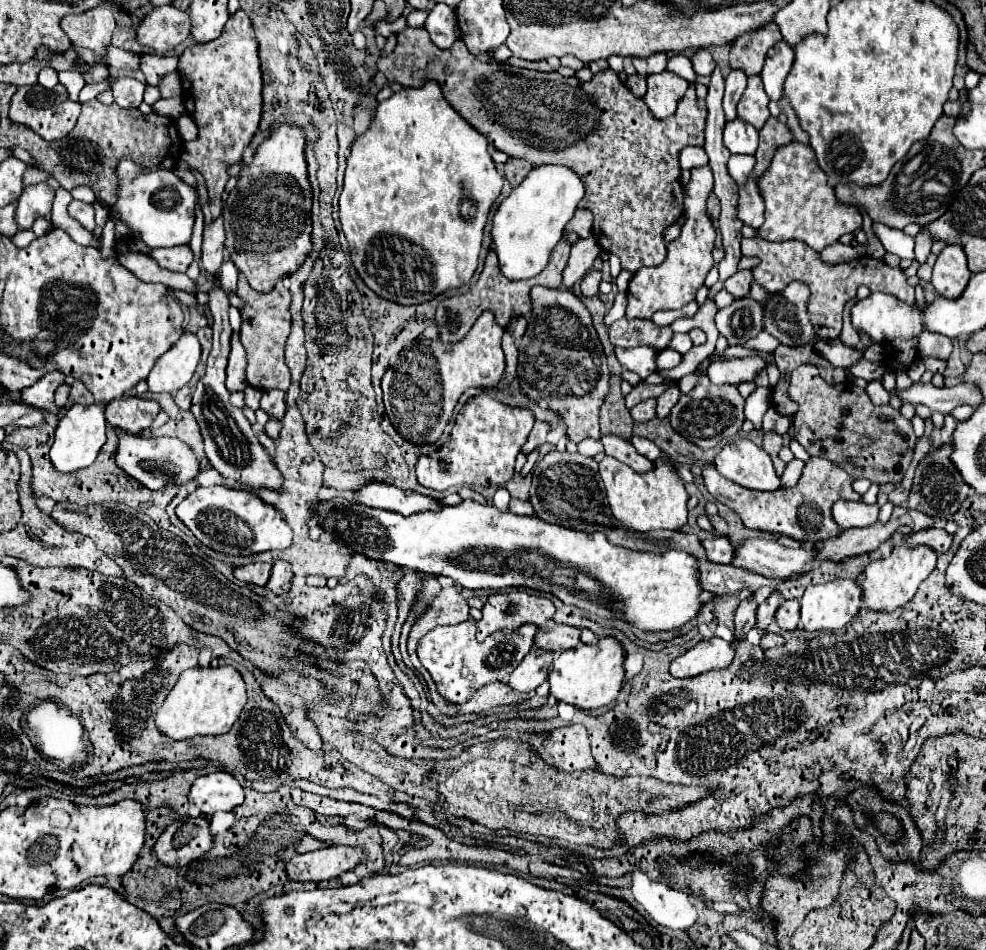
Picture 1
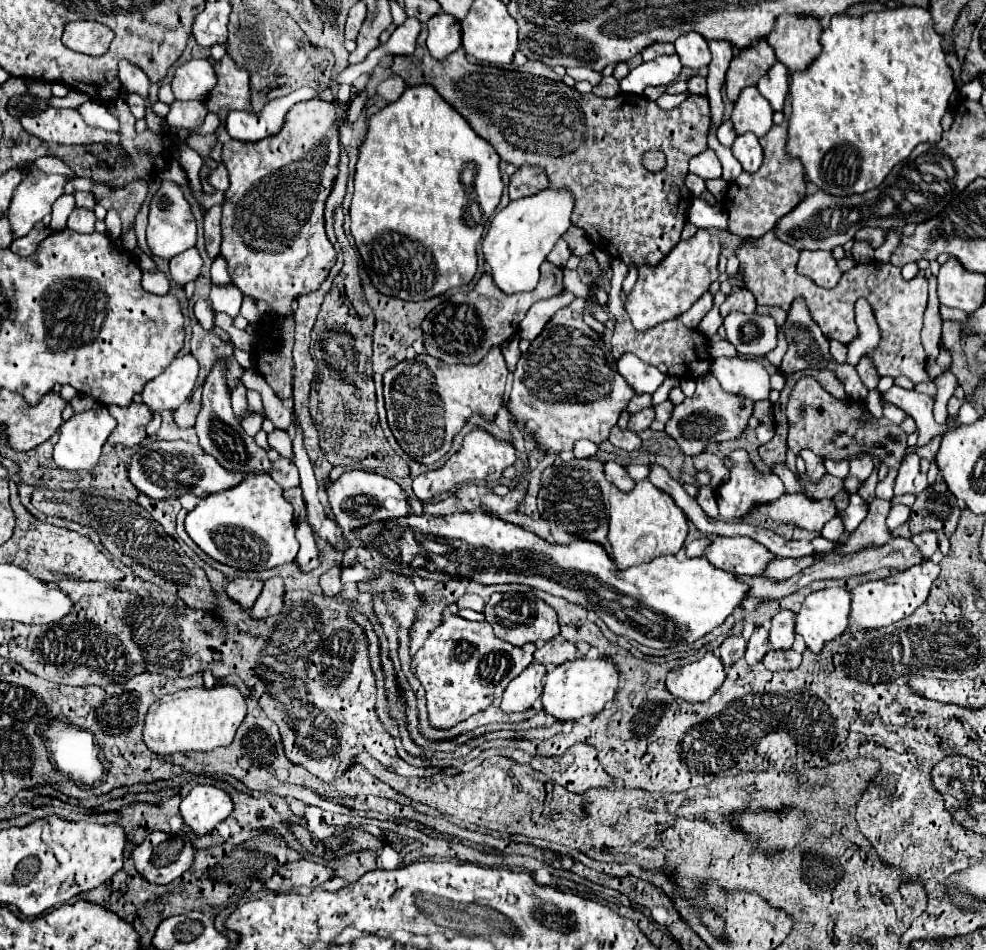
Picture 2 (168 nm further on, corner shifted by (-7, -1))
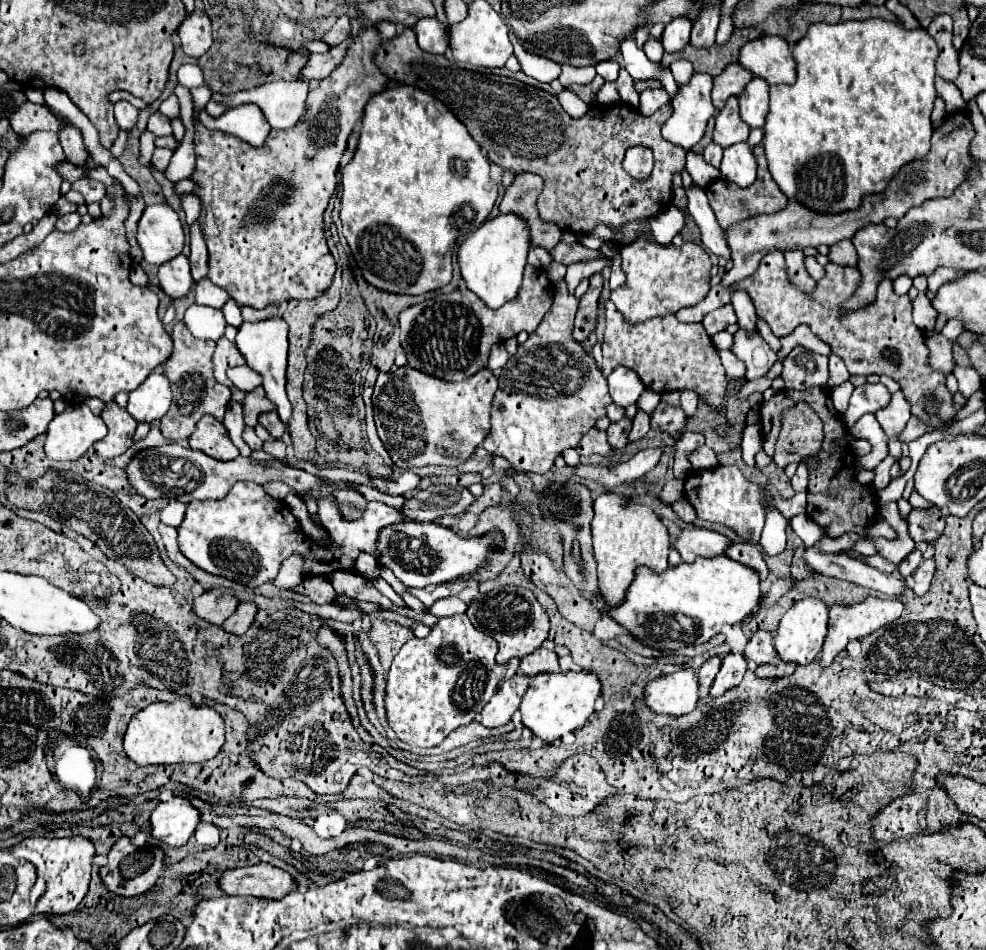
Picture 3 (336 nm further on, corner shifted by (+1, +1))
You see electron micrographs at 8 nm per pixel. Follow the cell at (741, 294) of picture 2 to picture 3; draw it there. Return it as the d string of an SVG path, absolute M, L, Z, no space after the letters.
M726 303L726 305L718 307L716 311L712 311L710 315L706 315L706 317L702 319L702 325L704 325L704 329L706 329L708 335L714 335L714 333L726 329L728 325L734 325L736 321L738 321L738 319L736 319L734 307L732 307L730 303Z

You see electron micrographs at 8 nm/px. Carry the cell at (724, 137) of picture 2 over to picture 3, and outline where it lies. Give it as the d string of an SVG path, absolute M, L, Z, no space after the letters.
M710 141L710 143L706 145L706 149L704 149L704 159L706 159L708 163L712 163L714 167L718 167L720 161L722 161L722 151L724 151L724 149L722 149L718 143Z

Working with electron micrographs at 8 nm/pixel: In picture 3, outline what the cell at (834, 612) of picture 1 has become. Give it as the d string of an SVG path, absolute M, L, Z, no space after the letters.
M806 597L806 599L796 601L786 611L786 615L782 617L782 621L778 625L776 637L774 637L774 647L784 661L794 661L794 663L800 663L800 665L808 665L818 657L818 653L824 645L824 639L828 635L828 609L830 607L822 599Z

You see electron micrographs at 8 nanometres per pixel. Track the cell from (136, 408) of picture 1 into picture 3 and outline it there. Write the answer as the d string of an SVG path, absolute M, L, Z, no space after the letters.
M106 403L100 417L108 425L108 435L102 441L94 443L94 451L104 459L122 455L132 445L132 435L138 423L126 409L118 407L116 403Z

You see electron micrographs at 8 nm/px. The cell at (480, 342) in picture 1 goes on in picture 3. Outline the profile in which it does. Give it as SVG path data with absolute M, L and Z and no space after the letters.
M406 365L398 369L398 377L406 377L406 381L410 381L410 393L414 393L414 405L418 405L418 417L422 417L426 453L446 453L450 461L466 461L490 431L490 409L498 389L494 373L484 367L476 375L454 383L442 381L428 373L418 373L418 369Z

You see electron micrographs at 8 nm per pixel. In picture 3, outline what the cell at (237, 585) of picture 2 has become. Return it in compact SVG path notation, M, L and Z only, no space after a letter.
M226 587L204 591L194 599L196 615L214 625L222 625L236 611L236 607L238 607L238 599L234 597L234 591Z

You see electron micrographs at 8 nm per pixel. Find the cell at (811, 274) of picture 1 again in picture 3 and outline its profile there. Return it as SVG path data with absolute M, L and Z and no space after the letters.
M772 251L768 253L758 271L730 287L720 284L712 286L700 303L692 307L684 307L676 313L680 323L698 323L722 303L730 303L734 289L748 289L750 299L756 305L756 313L768 321L770 329L776 337L790 335L800 323L810 325L810 329L832 347L832 353L844 359L848 371L852 375L888 375L902 385L906 399L912 405L912 415L918 415L932 429L954 419L954 403L952 393L946 389L944 375L930 371L926 365L928 347L924 343L924 333L912 321L912 301L908 295L896 295L890 279L882 279L876 289L876 299L860 309L854 309L848 315L842 315L842 303L854 297L858 285L862 283L862 273L858 267L842 267L836 263L826 265L826 277L818 281L816 291L804 293L796 289L786 277L784 253Z

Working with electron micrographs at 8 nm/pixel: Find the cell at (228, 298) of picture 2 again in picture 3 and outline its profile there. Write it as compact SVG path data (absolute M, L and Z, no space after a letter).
M228 299L228 301L226 301L226 305L222 307L222 313L224 313L228 325L234 325L234 327L240 327L240 325L242 325L240 305L238 305L234 299Z

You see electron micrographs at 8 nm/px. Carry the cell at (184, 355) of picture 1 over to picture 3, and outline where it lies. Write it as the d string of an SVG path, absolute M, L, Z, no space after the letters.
M152 373L138 389L130 391L126 411L136 421L158 421L172 405L170 379L164 373Z

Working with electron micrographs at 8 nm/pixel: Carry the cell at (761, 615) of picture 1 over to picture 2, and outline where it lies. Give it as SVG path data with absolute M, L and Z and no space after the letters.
M758 627L758 629L754 629L752 637L746 643L744 661L752 667L754 663L762 661L762 657L766 655L768 649L770 649L770 645L768 645L768 627Z

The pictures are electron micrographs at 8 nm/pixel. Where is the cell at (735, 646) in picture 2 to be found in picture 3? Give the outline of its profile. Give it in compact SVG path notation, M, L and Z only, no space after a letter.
M714 655L710 657L700 669L698 669L698 681L700 681L700 697L706 697L712 683L714 683L714 677L718 675L720 671L720 665L722 665L722 657L720 655Z

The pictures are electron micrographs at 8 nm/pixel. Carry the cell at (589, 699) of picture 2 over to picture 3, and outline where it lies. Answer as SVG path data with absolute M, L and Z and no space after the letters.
M568 671L568 673L538 673L532 677L528 691L520 703L522 723L532 731L534 737L554 743L566 731L580 729L594 713L596 697L600 695L600 679L590 671Z

